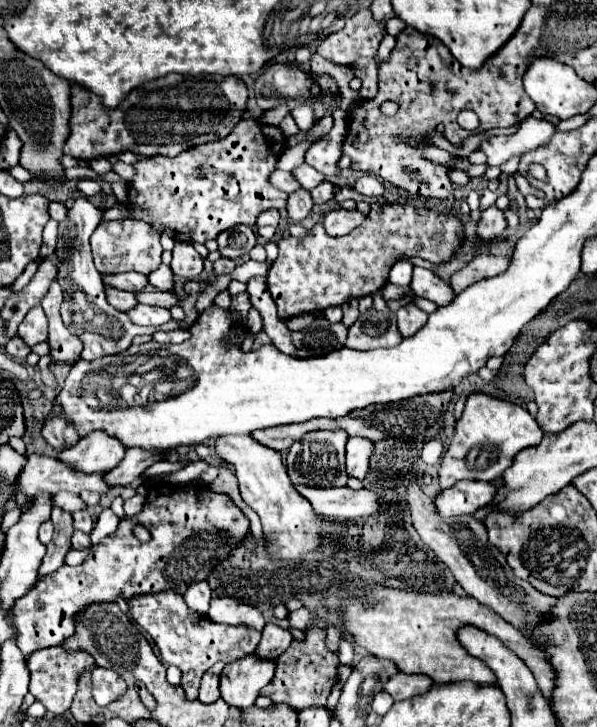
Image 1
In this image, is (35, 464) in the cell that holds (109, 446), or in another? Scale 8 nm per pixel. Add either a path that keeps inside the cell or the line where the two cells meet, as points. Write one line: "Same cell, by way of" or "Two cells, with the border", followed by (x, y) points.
Two cells, with the border (53, 454), (55, 457), (57, 457), (57, 459), (60, 459), (62, 463), (69, 465), (78, 473), (103, 474)

